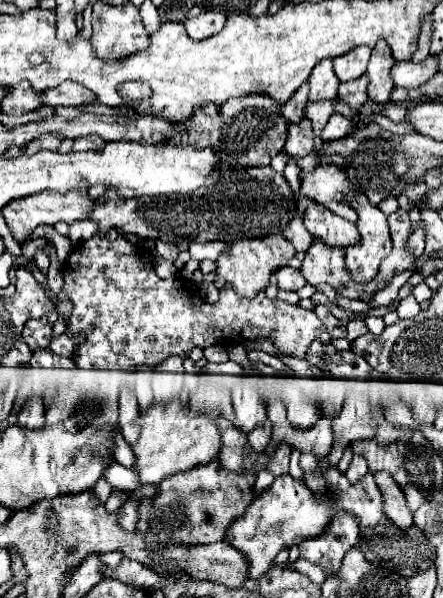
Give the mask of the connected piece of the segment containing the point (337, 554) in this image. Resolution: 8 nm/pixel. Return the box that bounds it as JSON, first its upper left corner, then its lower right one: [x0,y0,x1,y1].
[300,510,358,576]

